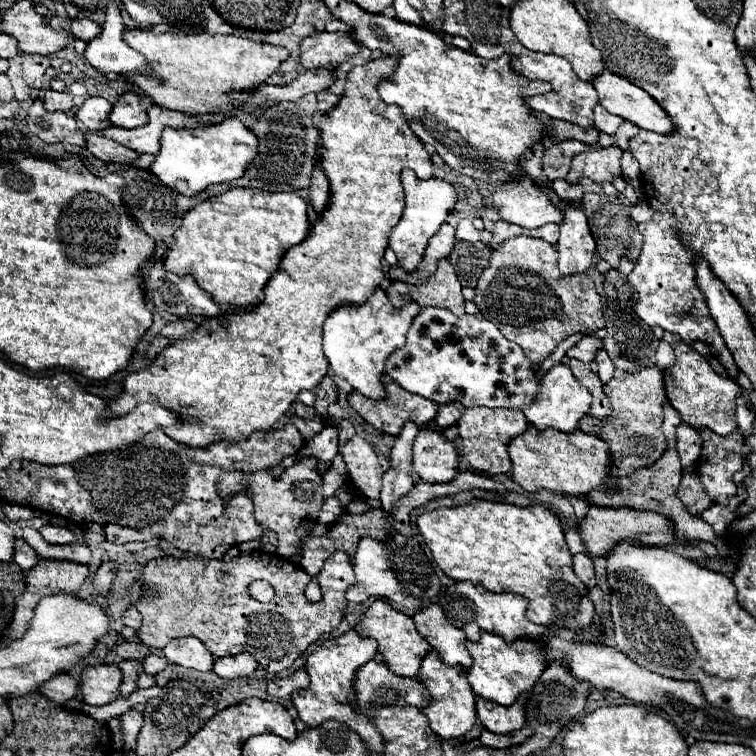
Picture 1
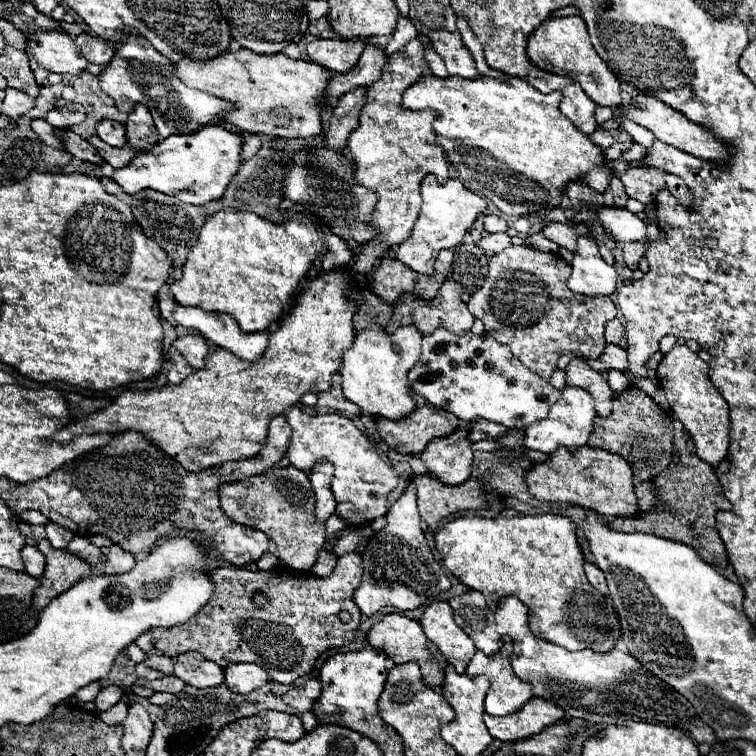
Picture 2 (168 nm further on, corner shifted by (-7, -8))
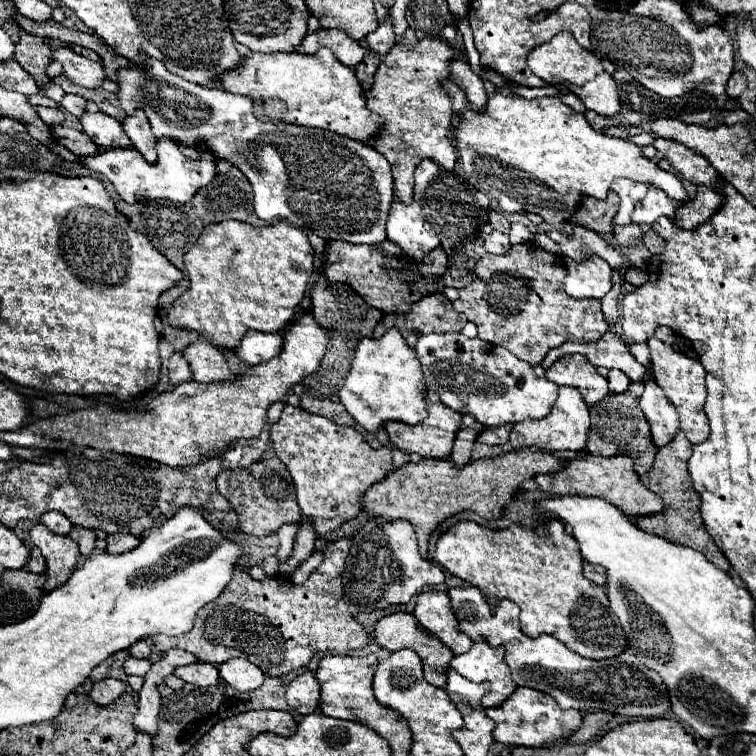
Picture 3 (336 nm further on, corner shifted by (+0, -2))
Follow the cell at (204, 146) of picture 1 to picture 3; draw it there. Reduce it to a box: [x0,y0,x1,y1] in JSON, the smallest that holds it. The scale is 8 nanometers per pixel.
[83,138,217,204]

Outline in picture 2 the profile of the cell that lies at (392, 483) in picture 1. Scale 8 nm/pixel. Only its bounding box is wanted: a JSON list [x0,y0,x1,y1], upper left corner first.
[354,480,450,616]

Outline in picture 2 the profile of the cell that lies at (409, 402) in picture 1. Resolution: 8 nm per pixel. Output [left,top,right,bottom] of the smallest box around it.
[376,394,460,454]

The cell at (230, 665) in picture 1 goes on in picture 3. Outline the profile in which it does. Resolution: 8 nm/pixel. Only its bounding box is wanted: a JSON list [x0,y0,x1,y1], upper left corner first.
[219,658,265,692]

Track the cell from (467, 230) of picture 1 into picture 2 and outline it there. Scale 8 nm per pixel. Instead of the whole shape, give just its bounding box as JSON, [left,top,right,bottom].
[480,234,512,256]

